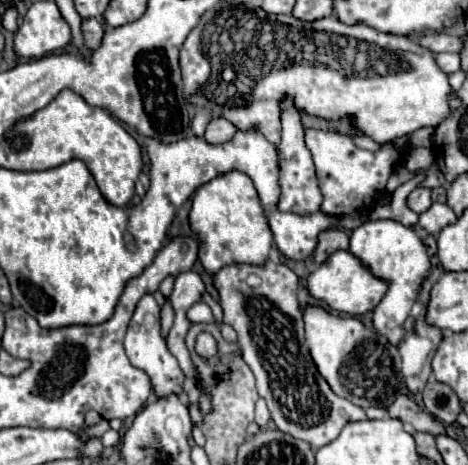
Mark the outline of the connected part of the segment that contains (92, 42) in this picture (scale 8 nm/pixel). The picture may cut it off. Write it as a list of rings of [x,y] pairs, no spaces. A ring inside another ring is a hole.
[[[86,18],[82,20],[82,34],[84,34],[84,44],[88,50],[96,50],[102,42],[104,28],[96,18]]]

